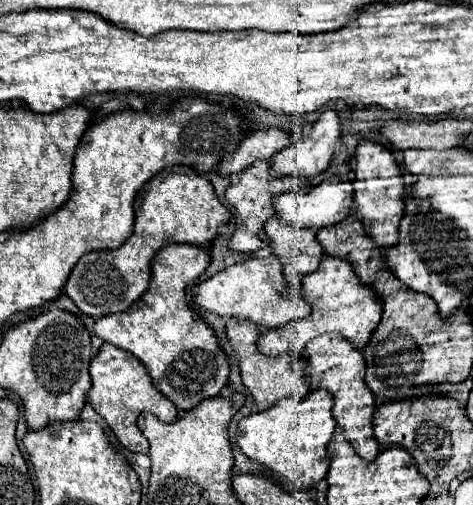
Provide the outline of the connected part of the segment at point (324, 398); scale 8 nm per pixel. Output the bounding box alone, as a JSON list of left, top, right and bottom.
[236,389,336,485]

